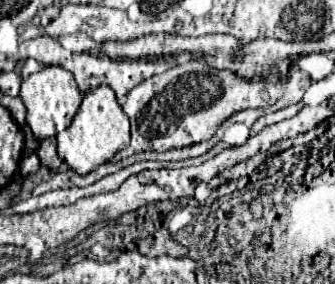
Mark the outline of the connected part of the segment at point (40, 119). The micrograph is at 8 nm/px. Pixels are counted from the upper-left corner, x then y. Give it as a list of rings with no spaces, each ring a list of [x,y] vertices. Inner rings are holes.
[[[47,65],[41,71],[33,73],[29,79],[25,79],[19,95],[27,107],[27,125],[31,127],[31,131],[37,139],[55,137],[59,131],[57,129],[59,119],[61,119],[61,131],[65,127],[69,127],[71,119],[75,117],[75,113],[79,111],[79,105],[83,101],[83,93],[79,91],[73,73],[69,73],[67,69],[63,69],[59,65]]]

